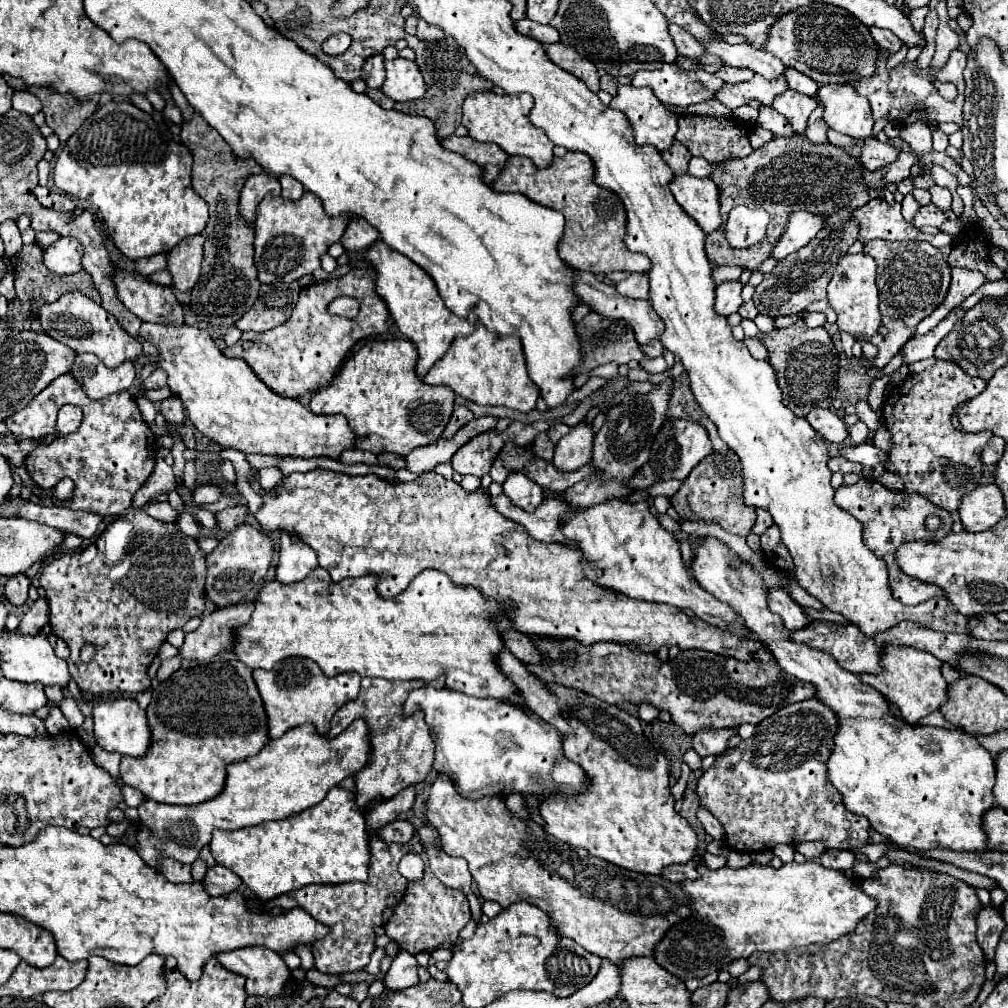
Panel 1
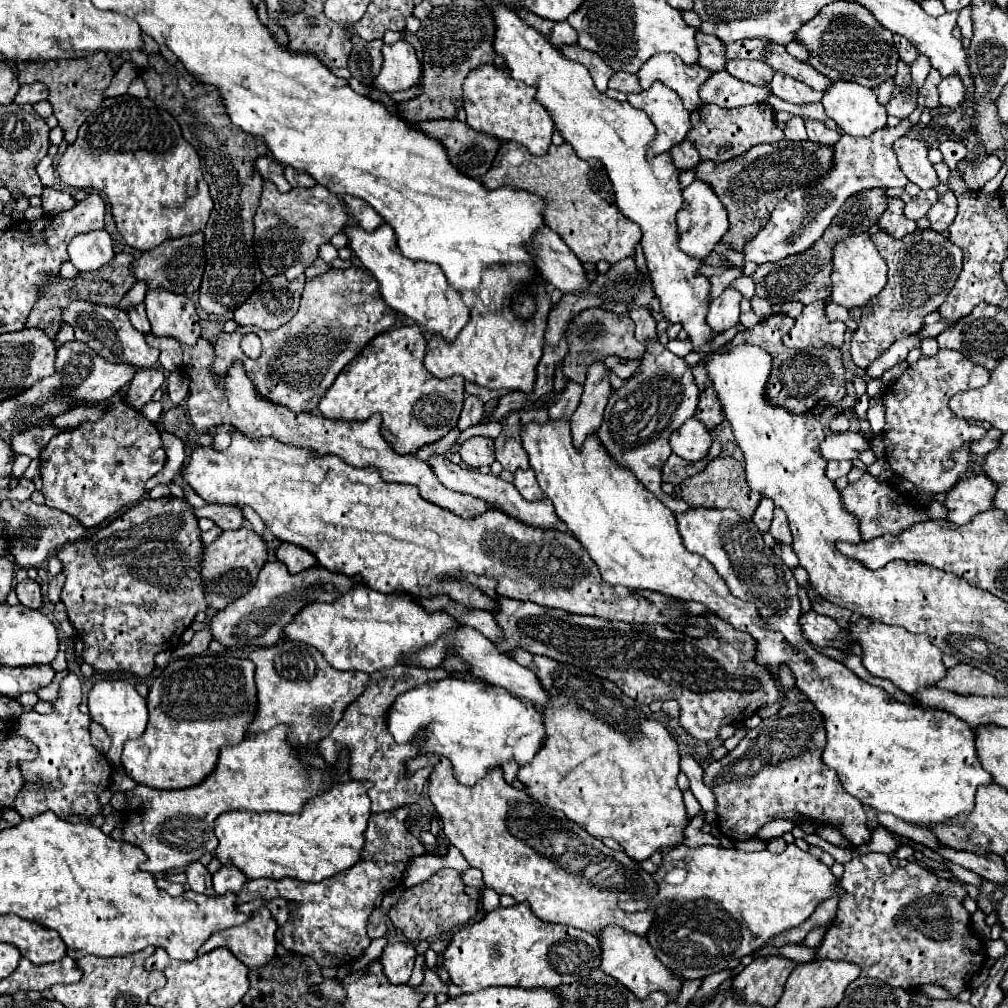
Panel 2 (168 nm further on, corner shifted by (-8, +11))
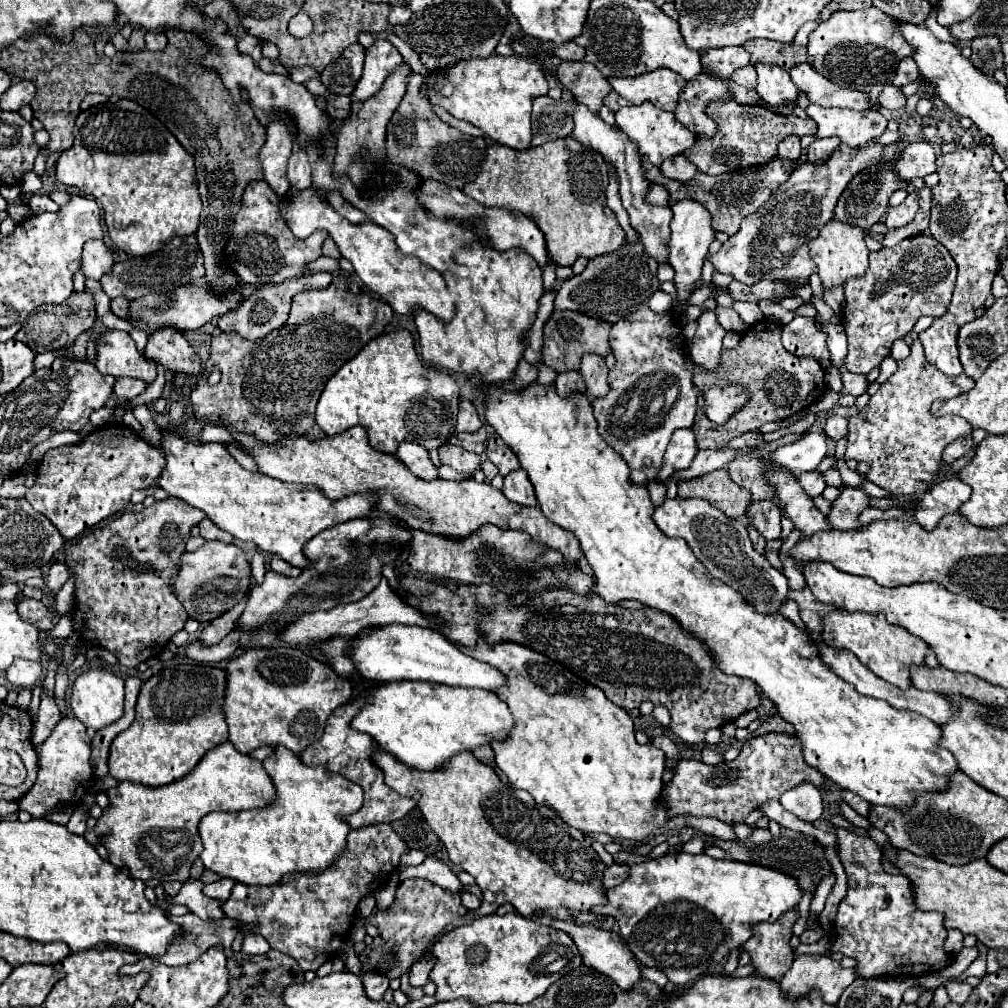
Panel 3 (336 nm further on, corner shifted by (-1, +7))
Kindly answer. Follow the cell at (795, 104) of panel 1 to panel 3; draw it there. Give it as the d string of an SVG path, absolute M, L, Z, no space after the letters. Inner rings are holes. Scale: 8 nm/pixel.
M756 63L754 67L758 71L756 91L764 103L768 103L770 107L776 107L788 99L798 97L798 89L792 83L788 71L776 65L766 65L766 63Z

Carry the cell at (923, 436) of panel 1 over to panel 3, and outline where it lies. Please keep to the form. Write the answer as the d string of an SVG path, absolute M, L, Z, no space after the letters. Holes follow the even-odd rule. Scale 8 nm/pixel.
M916 339L910 343L910 355L898 361L898 371L880 385L878 393L870 397L868 405L852 415L850 421L850 441L846 457L854 461L866 461L870 465L866 479L886 489L890 495L922 495L930 489L932 477L942 465L942 451L952 439L960 435L970 435L972 427L968 421L946 415L934 417L930 413L930 403L958 397L974 387L974 379L968 375L948 377L942 371L936 371L924 359L924 347Z

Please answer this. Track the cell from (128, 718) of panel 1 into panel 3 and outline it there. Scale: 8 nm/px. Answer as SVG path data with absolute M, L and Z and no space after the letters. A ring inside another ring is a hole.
M88 669L88 671L80 673L72 683L70 707L74 711L74 717L78 717L86 727L92 727L98 731L122 717L124 697L124 681L120 677L116 677L114 673L104 671L104 669Z

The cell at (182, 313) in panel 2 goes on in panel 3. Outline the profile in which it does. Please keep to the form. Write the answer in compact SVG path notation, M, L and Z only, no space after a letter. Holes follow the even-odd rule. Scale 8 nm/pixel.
M156 331L156 335L150 335L144 357L180 375L200 375L204 371L198 355L180 331Z

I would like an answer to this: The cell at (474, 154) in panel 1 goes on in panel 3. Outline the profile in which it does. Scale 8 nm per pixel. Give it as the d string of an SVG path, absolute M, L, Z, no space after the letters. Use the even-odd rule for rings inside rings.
M410 73L408 91L394 111L388 133L386 133L386 151L388 161L392 165L408 167L426 179L436 179L440 183L448 183L448 187L462 189L466 183L476 179L484 157L486 157L486 141L480 137L464 135L458 129L444 123L432 109L432 105L420 97L422 75Z

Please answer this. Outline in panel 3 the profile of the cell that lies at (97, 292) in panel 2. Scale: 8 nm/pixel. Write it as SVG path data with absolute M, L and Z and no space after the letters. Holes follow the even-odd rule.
M88 291L84 293L72 293L70 299L66 299L62 305L44 305L38 307L34 317L28 317L24 327L14 335L16 341L26 343L34 353L46 353L46 351L54 351L60 349L64 343L70 345L80 333L88 331L92 327L96 319L96 311L94 311L94 299Z

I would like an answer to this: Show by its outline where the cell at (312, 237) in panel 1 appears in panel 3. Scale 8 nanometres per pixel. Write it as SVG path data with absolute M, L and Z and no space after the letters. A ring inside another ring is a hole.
M250 181L242 195L242 207L234 215L234 229L226 243L228 265L236 273L240 283L278 285L284 279L304 275L304 265L322 255L322 243L328 237L326 231L316 231L308 239L298 239L288 231L288 225L280 217L280 197L270 189L266 181Z

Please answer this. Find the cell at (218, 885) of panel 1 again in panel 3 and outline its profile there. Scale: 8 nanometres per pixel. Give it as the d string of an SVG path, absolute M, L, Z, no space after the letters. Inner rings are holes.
M220 879L220 881L214 881L214 883L206 885L202 891L204 891L204 895L210 897L210 899L226 901L226 899L230 897L230 891L232 891L234 883L236 883L236 881L232 881L232 879Z

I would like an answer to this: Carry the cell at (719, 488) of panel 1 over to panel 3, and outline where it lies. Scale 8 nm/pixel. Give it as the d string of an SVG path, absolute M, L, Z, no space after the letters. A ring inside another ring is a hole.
M726 469L712 471L708 475L682 481L678 485L680 497L700 497L710 501L716 509L726 513L728 517L742 517L750 505L750 491L738 487Z

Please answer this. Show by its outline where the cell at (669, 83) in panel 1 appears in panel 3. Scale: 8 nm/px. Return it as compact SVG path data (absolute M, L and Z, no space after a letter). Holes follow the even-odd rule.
M656 69L640 77L616 77L608 81L612 89L632 105L642 105L650 101L652 105L664 111L676 109L680 89L686 85L686 81L680 79L680 75L674 75L674 71L668 69Z

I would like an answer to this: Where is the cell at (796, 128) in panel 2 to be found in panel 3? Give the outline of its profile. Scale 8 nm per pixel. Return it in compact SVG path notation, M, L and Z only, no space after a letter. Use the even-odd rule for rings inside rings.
M784 139L784 143L778 147L778 157L796 161L800 157L800 139Z

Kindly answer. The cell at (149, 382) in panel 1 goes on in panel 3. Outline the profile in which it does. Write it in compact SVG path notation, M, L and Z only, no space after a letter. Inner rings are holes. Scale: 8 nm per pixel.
M120 377L114 383L114 395L118 397L118 401L132 401L134 397L138 397L142 391L146 389L146 383L140 379L132 379L132 377Z

